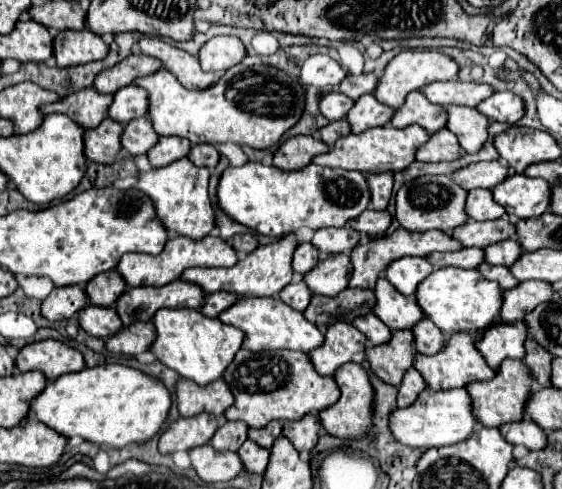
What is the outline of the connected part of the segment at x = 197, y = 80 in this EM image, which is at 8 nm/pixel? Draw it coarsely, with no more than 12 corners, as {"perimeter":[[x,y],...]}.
{"perimeter":[[143,37],[139,49],[161,59],[187,89],[221,79],[205,73],[195,55],[159,37]]}

